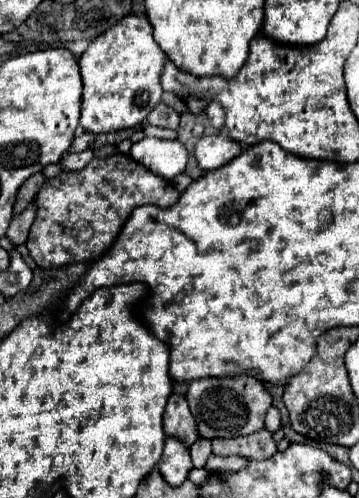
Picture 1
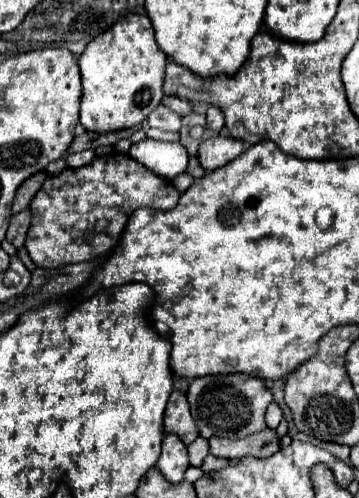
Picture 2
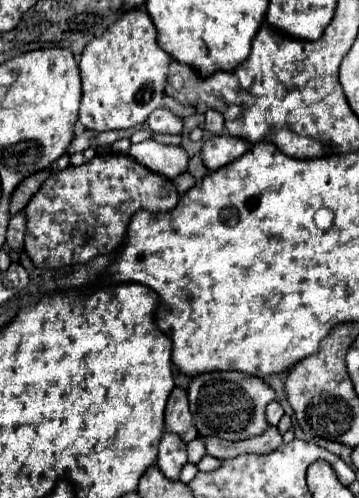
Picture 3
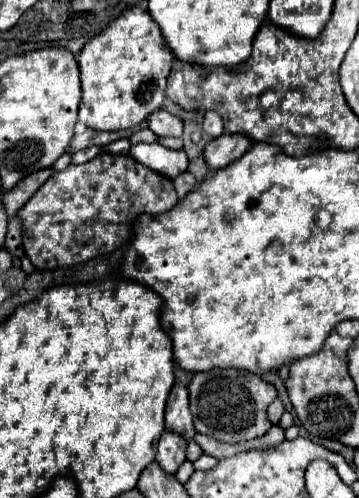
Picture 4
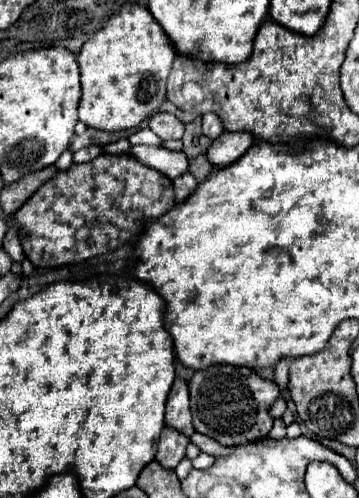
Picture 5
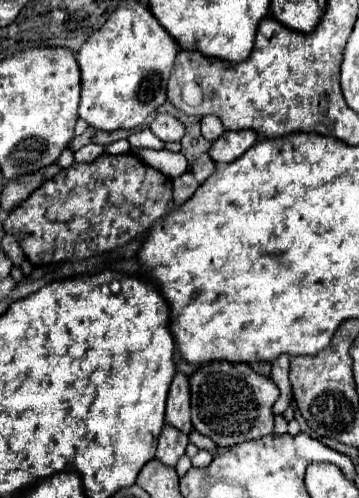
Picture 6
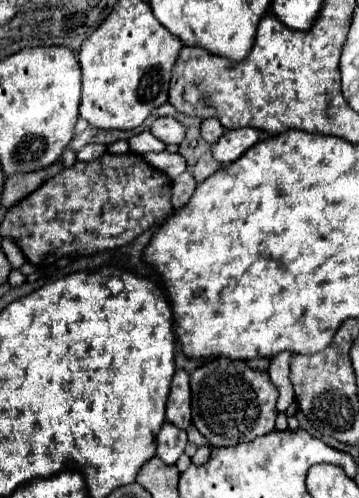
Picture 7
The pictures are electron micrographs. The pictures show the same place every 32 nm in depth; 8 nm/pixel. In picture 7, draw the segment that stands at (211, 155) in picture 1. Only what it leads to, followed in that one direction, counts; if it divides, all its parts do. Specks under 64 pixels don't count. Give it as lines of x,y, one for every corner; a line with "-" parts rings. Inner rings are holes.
242,128
236,132
224,132
218,144
212,148
212,154
218,162
226,164
232,160
238,160
248,148
252,148
260,140
262,132
256,132
256,128

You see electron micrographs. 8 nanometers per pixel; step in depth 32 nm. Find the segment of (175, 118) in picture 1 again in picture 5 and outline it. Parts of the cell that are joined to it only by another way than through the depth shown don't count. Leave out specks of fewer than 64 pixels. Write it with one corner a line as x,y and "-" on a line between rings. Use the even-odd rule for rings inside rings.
156,112
148,126
162,140
180,140
184,134
184,124
168,112

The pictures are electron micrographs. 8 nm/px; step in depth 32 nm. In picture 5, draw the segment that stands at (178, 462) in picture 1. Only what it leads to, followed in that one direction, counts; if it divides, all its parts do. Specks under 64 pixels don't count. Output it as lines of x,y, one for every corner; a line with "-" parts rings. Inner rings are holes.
164,428
162,436
158,440
158,452
156,452
156,460
164,466
164,468
176,468
176,464
184,458
186,446
188,446
188,438
180,432
176,432
174,428

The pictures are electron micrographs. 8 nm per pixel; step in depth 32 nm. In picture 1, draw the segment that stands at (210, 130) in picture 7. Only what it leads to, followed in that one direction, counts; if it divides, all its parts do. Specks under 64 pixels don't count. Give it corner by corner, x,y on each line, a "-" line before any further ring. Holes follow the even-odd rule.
208,104
206,116
208,116
208,120
210,120
210,124
212,124
214,128
220,130
220,128
224,126
224,110
222,110
218,104

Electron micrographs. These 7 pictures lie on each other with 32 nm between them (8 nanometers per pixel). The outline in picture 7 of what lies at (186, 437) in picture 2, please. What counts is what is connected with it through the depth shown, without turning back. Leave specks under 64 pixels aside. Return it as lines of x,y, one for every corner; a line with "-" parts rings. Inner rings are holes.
176,370
166,404
166,420
182,430
190,426
190,398
190,376
186,370

